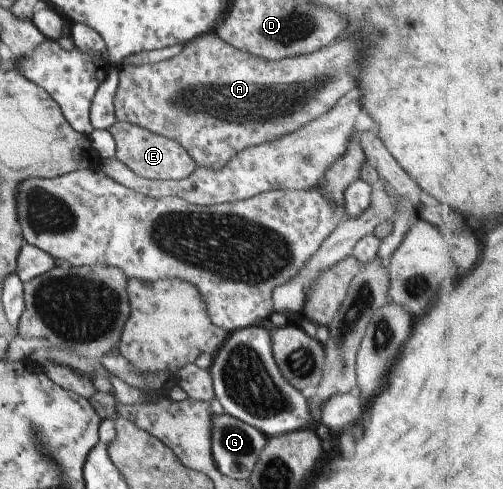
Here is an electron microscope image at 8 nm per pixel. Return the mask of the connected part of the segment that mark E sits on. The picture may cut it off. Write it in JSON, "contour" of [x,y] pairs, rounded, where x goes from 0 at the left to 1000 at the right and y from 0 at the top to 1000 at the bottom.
{"contour":[[[231,247],[217,262],[231,294],[229,323],[250,335],[268,356],[292,366],[364,368],[388,346],[392,331],[372,315],[372,307],[328,278],[252,249]]]}

